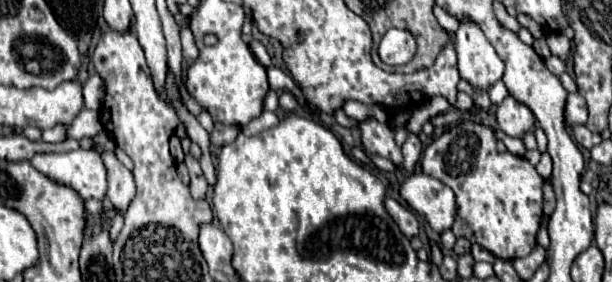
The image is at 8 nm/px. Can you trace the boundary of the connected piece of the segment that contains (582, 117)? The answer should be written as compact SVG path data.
M574 92L574 94L568 94L568 100L566 100L566 108L564 108L564 120L566 120L566 126L578 126L578 124L584 124L588 118L588 110L586 110L586 100Z

